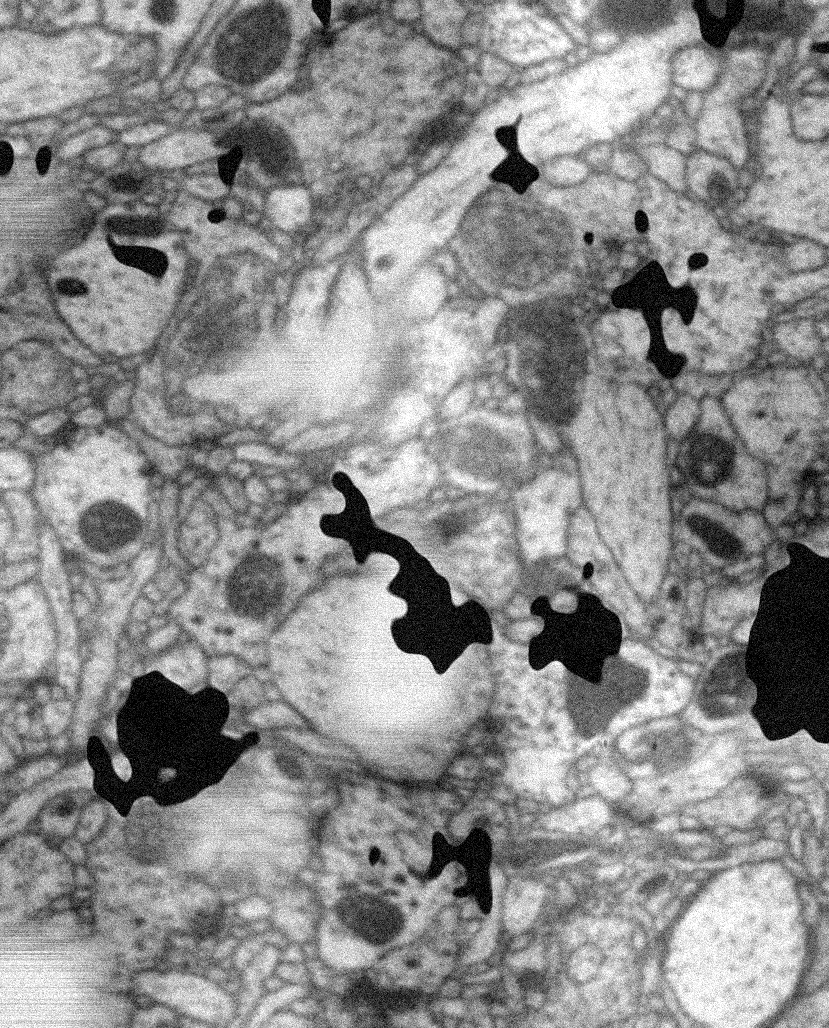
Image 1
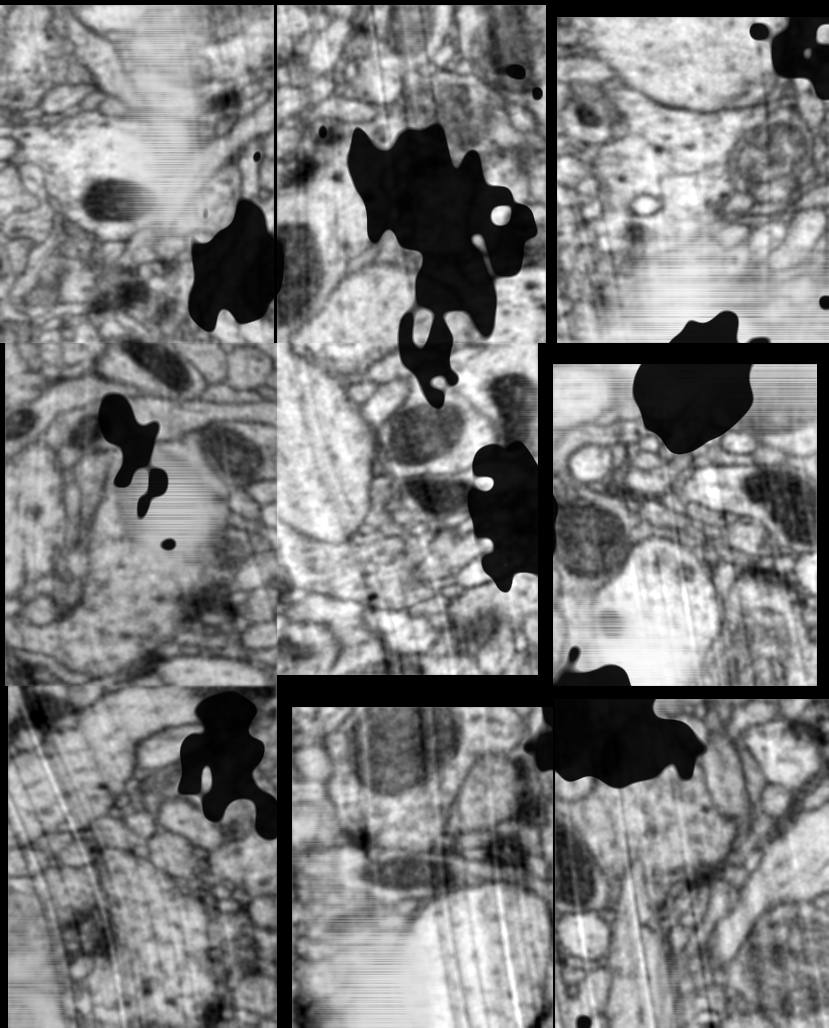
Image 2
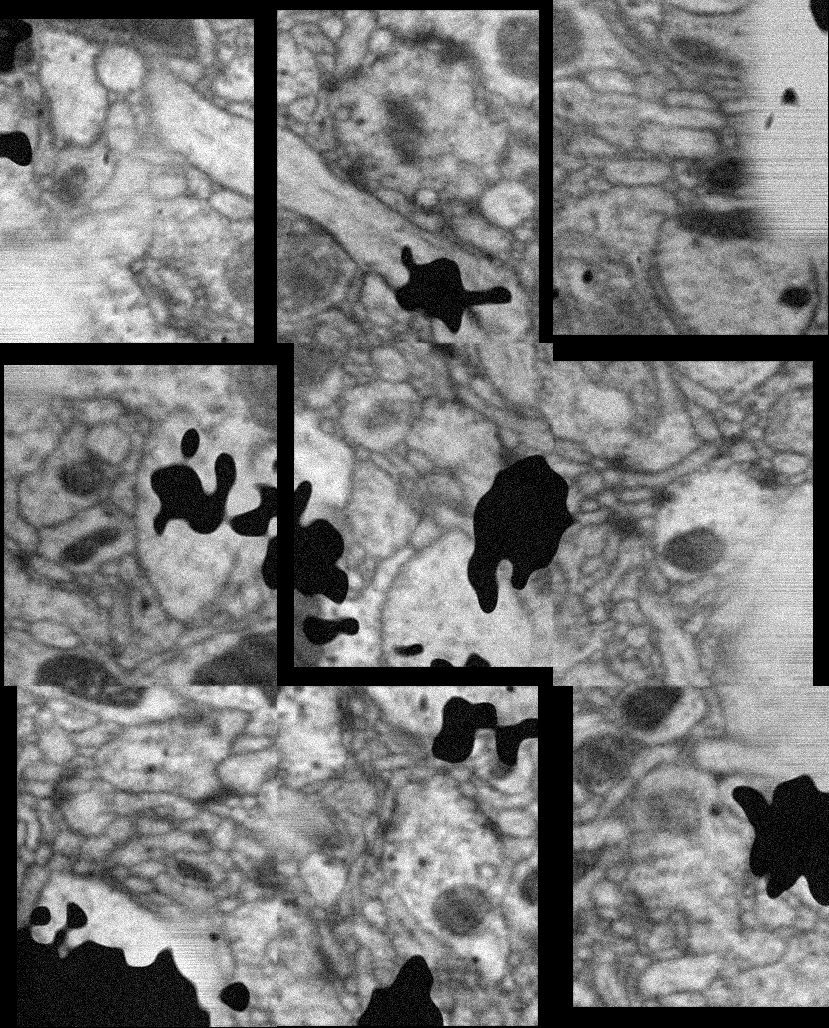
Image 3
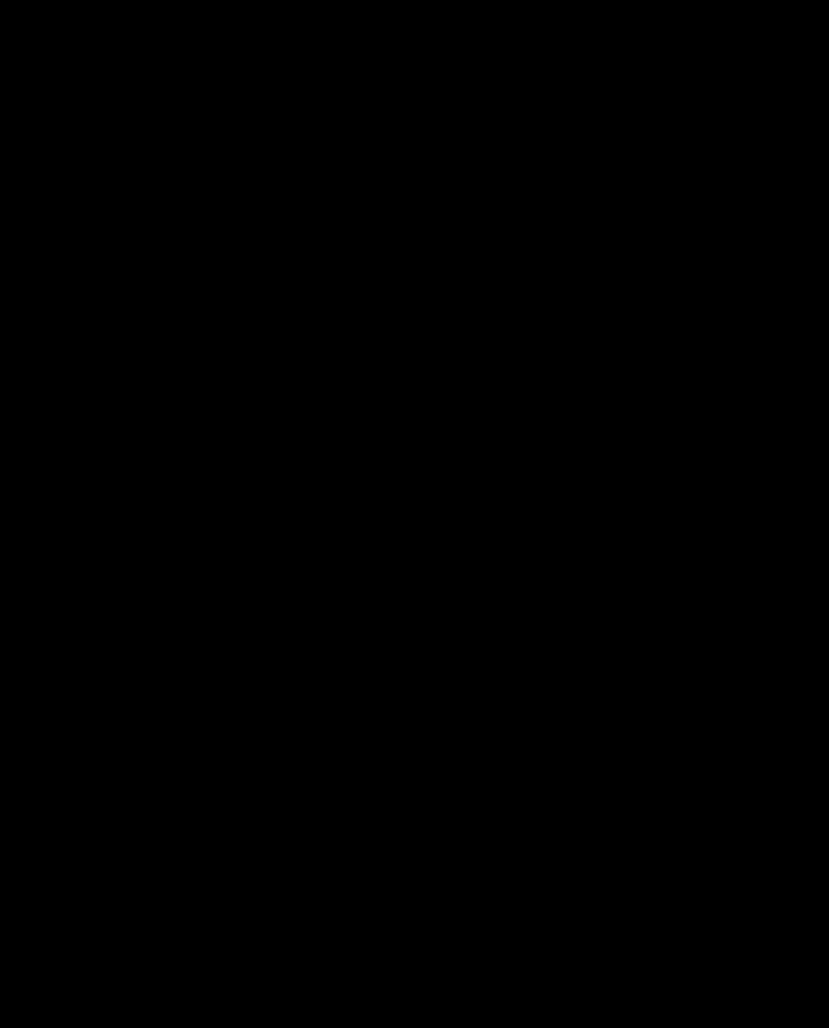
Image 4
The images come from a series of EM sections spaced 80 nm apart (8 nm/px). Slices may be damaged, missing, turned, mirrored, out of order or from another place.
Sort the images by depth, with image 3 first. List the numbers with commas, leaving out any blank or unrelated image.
3, 1, 2

